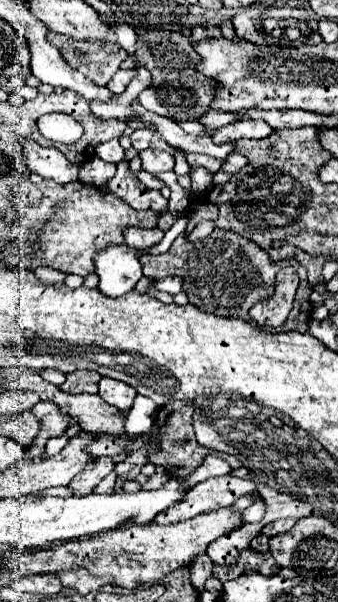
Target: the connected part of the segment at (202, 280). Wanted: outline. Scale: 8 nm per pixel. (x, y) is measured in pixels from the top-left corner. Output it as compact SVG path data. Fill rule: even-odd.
M213 229L213 233L211 233L211 235L207 235L205 239L197 241L197 243L187 243L187 241L185 241L185 235L187 235L187 231L185 231L183 235L179 235L179 237L173 241L171 249L169 249L167 253L163 253L163 255L157 255L157 257L153 257L153 255L143 255L143 257L141 257L143 275L145 275L145 277L153 277L153 279L163 279L163 277L167 277L167 275L179 275L179 277L183 279L183 291L189 295L189 299L193 299L193 305L195 305L197 309L201 309L203 313L213 313L213 315L221 315L221 317L239 317L239 319L249 321L249 309L251 309L255 303L267 301L267 299L275 293L275 273L277 273L281 267L285 267L285 265L287 265L287 261L273 263L273 261L271 261L271 257L269 257L269 253L267 253L265 249L261 249L261 247L259 247L259 245L255 245L253 241L247 241L247 237L235 235L235 233L231 233L231 231L227 231L227 245L223 245L223 229Z

